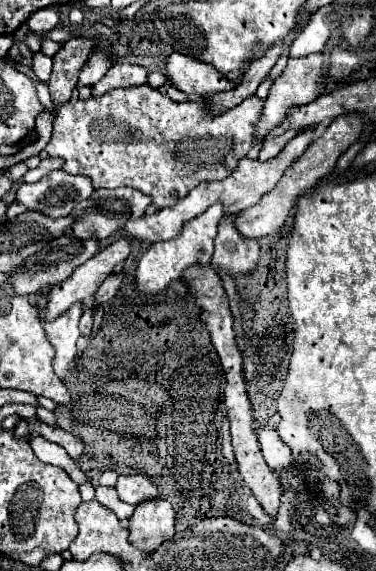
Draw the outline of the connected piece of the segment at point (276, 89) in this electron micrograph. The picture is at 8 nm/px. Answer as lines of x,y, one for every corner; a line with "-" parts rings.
320,52
304,56
304,58
290,58
288,60
288,66
280,74
280,78
276,78
276,82
272,84
272,88
268,92
268,98
264,100
264,108
262,108
260,118
256,122
256,128
254,128
254,138
266,136
272,128
276,128
280,122
284,122
284,118
288,116
288,112
294,106
308,104
320,94
320,88
324,84
324,70
322,68
326,68
326,64
324,64
324,54
320,54

